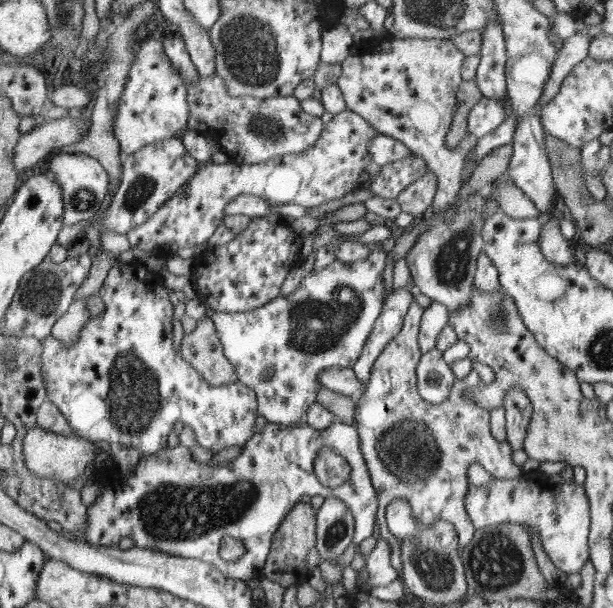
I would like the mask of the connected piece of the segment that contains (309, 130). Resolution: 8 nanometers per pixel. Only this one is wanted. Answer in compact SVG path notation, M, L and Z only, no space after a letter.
M218 72L210 76L198 73L196 86L185 81L189 91L191 119L186 131L178 132L178 138L186 133L202 133L216 141L238 164L258 164L274 158L298 155L313 148L324 131L325 124L319 117L306 113L301 102L293 95L288 97L257 98L234 97L226 88L226 82Z

